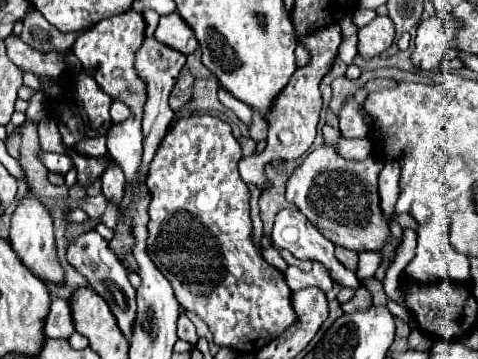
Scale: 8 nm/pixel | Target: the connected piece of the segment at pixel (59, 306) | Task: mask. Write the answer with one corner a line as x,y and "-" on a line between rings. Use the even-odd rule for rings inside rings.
53,297
51,299
51,307
49,307
49,315
45,317
47,321
45,325
45,335
47,337
69,337
75,333
73,323
71,323
71,315
69,315
69,305
65,299

